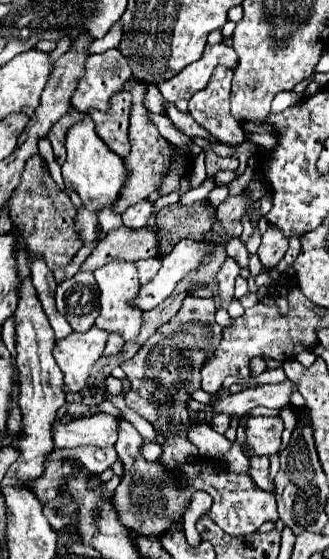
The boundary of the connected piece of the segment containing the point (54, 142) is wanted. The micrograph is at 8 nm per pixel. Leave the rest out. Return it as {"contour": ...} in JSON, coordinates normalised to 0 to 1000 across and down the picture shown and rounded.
{"contour":[[[210,197],[143,240],[155,261],[161,261],[161,275],[167,275],[167,286],[179,293],[191,293],[191,283],[198,283],[198,243],[204,243],[204,233],[216,225],[228,225],[228,218],[246,218],[246,211],[258,211],[252,200],[240,197]]]}

